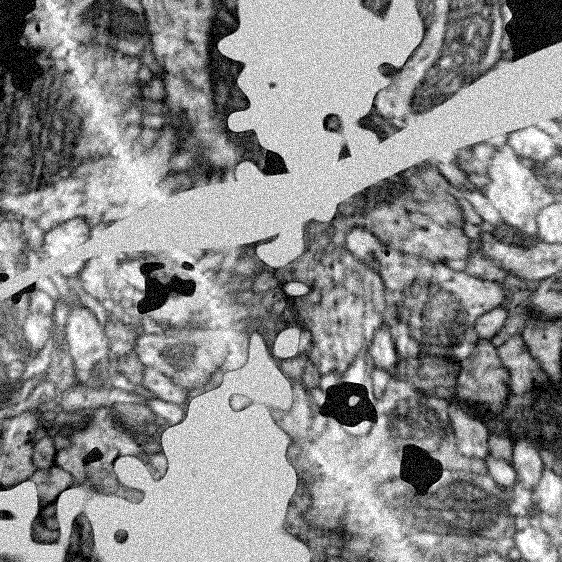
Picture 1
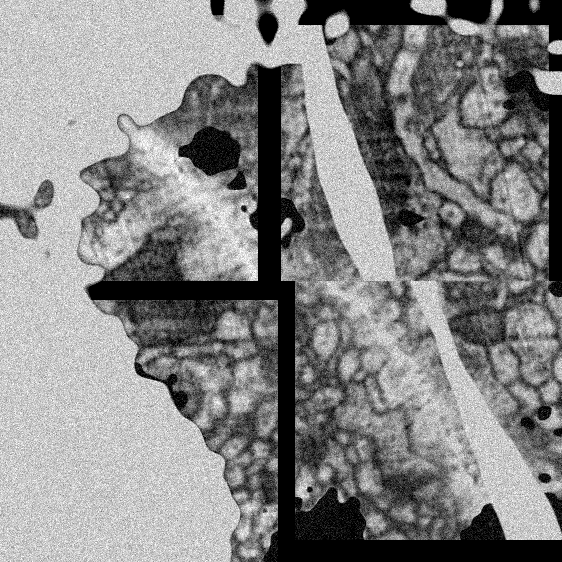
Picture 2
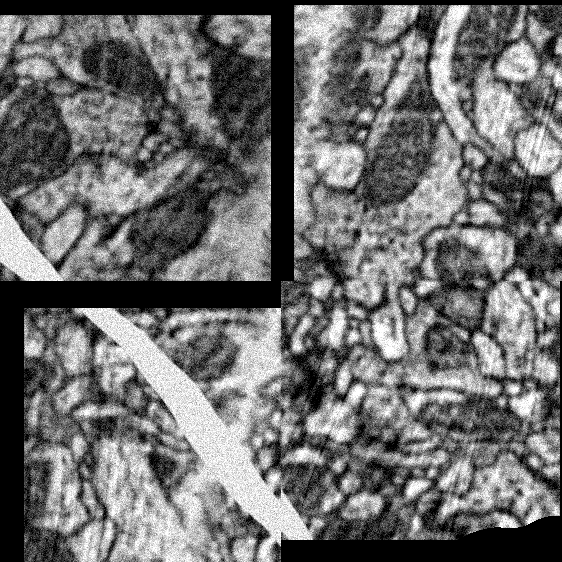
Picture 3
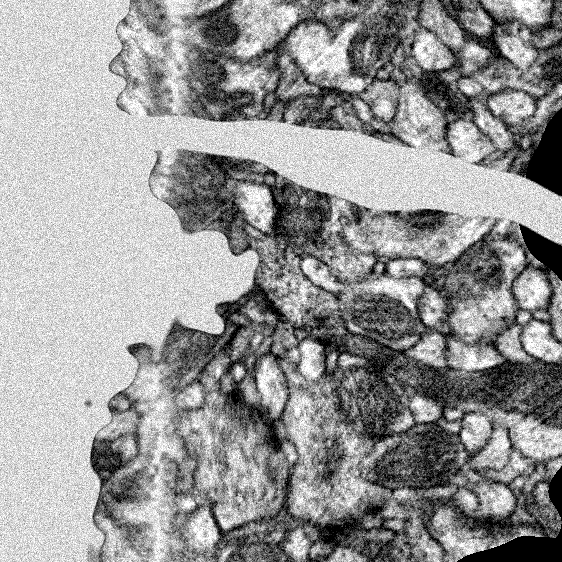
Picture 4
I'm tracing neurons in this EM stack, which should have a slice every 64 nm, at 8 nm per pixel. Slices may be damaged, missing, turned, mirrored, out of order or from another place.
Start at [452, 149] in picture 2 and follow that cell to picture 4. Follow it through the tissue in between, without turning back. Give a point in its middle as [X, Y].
[421, 125]

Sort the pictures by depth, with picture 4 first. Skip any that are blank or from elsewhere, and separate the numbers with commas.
4, 1, 3, 2

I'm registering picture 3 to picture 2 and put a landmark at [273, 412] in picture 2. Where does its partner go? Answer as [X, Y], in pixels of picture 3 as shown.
[290, 311]

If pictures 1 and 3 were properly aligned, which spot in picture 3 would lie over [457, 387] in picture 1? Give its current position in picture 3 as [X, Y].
[482, 320]

